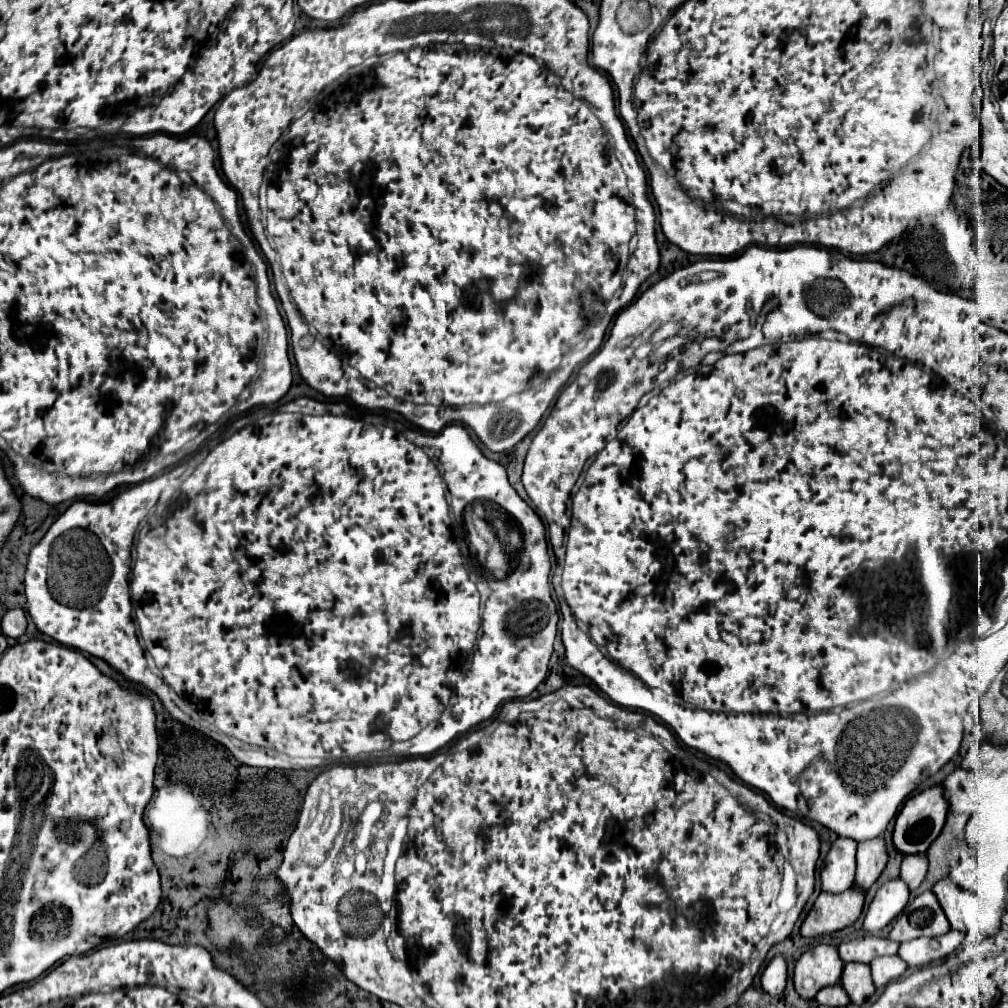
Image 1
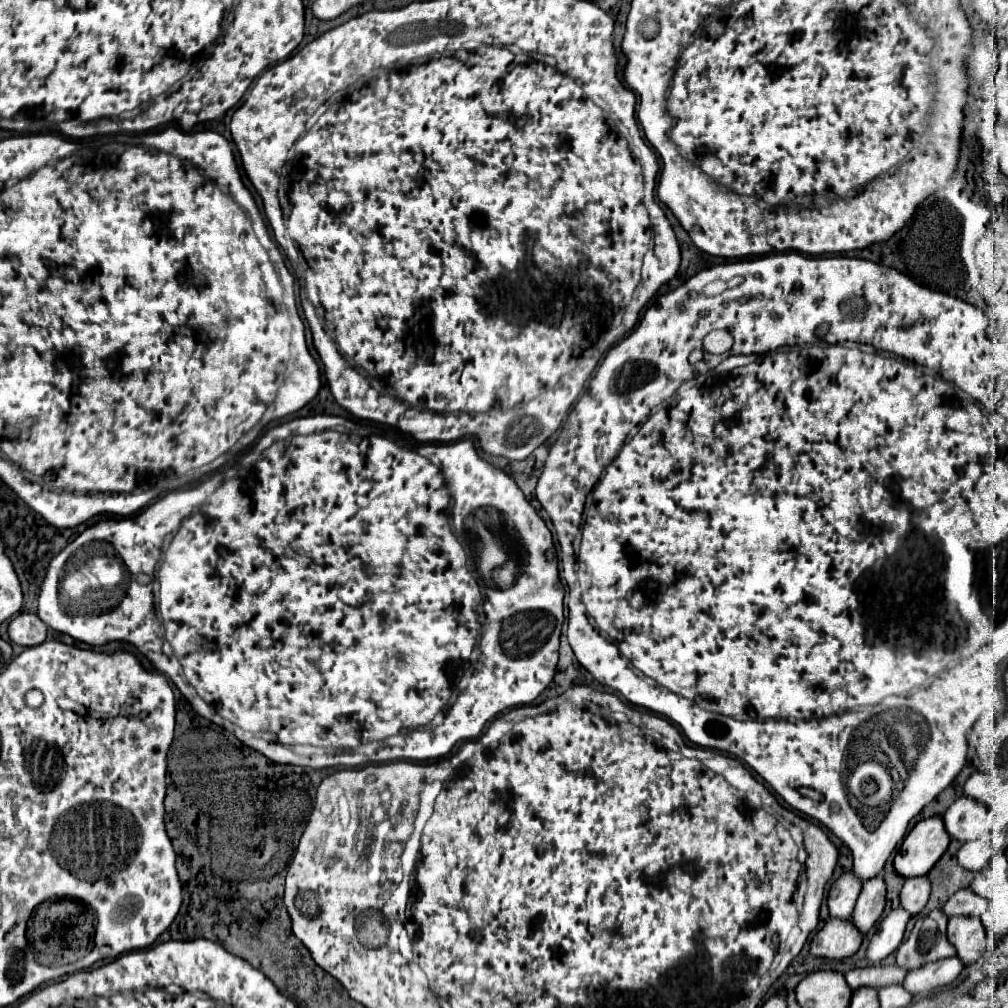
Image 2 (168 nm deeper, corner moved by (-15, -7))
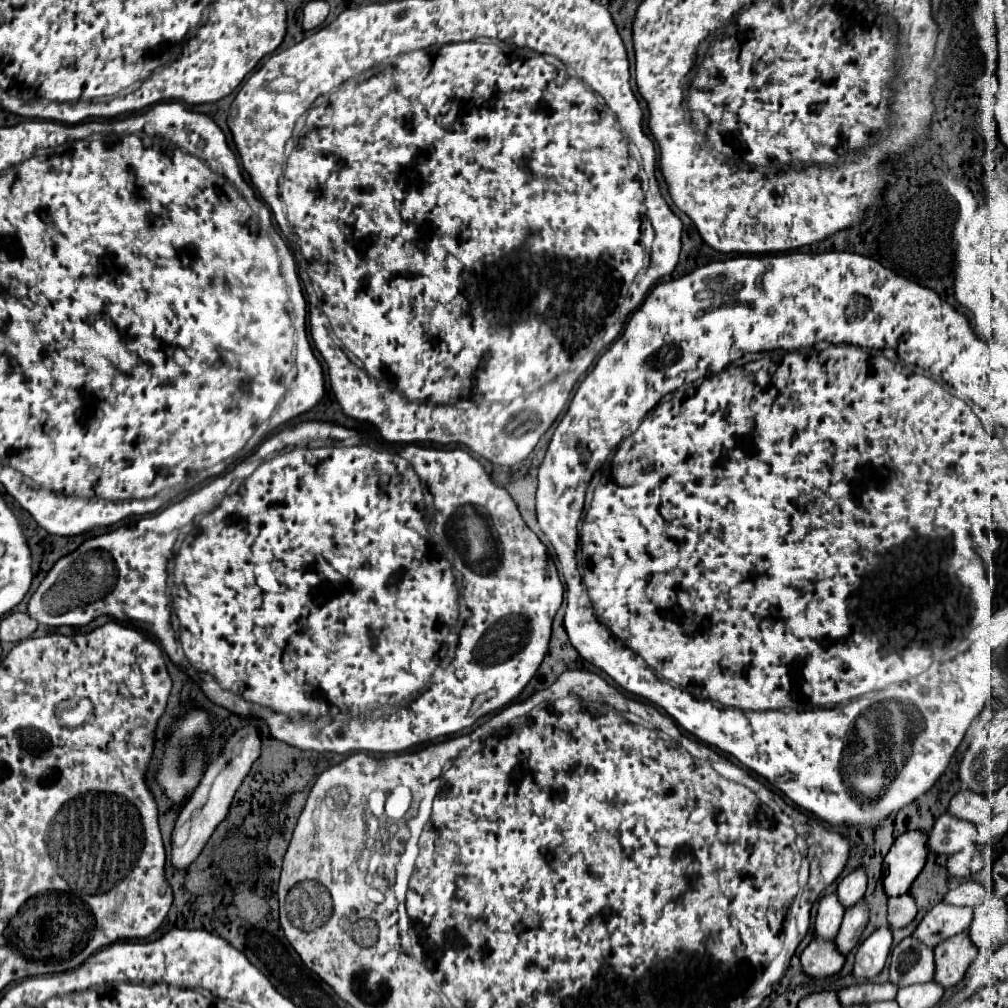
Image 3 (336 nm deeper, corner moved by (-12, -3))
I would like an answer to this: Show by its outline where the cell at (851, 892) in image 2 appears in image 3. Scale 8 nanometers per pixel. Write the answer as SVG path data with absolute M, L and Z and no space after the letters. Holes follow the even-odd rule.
M824 895L820 899L820 907L818 907L818 915L816 915L816 923L814 923L814 939L822 939L822 941L832 941L840 929L844 917L844 909L838 903L836 895Z

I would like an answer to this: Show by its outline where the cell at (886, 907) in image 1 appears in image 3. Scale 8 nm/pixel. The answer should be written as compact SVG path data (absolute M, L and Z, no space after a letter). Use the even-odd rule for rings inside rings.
M888 927L874 931L864 943L860 943L856 951L856 963L852 975L858 981L872 981L884 969L890 945L892 945L892 931Z

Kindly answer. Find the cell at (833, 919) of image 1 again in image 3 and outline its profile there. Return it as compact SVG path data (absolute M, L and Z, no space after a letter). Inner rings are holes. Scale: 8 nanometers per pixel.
M812 941L802 951L800 959L802 971L814 979L836 975L844 965L844 957L836 951L836 945L832 941Z

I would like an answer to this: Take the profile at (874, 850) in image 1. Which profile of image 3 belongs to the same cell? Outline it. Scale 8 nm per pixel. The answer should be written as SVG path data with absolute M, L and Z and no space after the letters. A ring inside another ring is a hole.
M860 901L858 905L850 907L846 913L844 913L844 921L842 921L842 927L836 935L836 949L846 957L858 943L864 927L868 923L868 907L864 905L864 901Z

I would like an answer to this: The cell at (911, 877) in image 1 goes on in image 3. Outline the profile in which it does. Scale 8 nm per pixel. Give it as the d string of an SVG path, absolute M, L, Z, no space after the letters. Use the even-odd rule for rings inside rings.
M912 895L888 899L888 925L890 929L902 929L916 917L916 901Z

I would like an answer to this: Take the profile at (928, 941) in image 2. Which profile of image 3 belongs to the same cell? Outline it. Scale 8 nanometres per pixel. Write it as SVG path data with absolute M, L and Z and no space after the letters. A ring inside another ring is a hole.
M914 937L902 939L890 955L890 981L898 987L928 983L934 975L934 951Z

